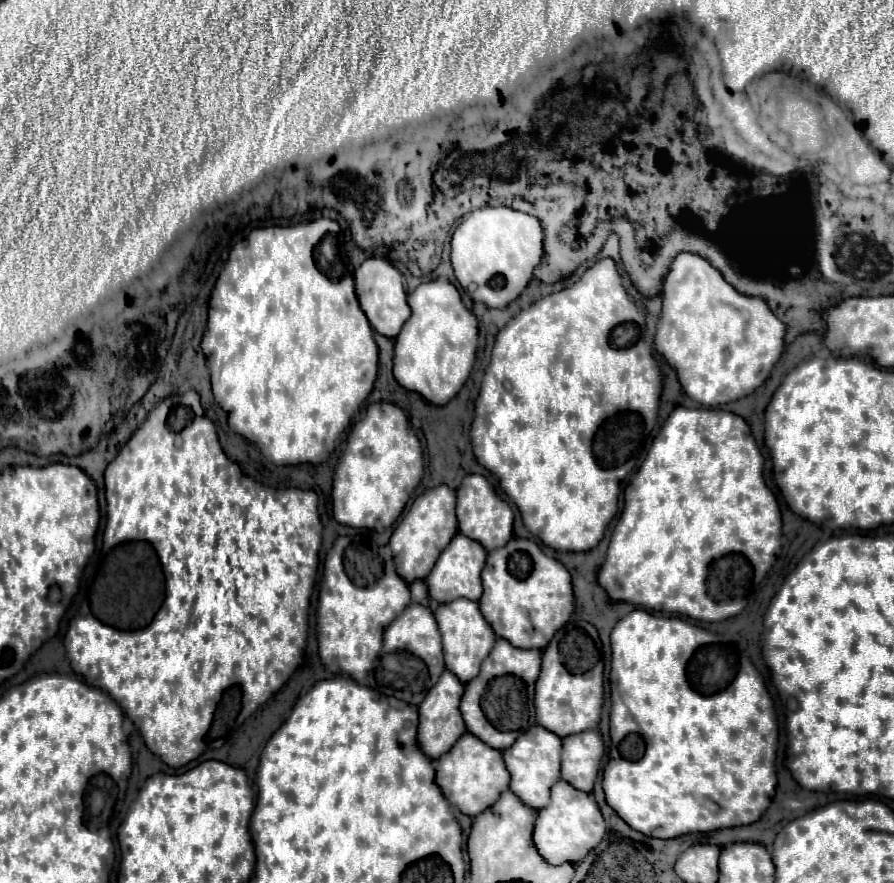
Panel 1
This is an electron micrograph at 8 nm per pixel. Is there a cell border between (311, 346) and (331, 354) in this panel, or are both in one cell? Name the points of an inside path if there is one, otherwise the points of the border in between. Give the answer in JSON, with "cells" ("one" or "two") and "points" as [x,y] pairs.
{"cells":"one","points":[[320,352]]}

